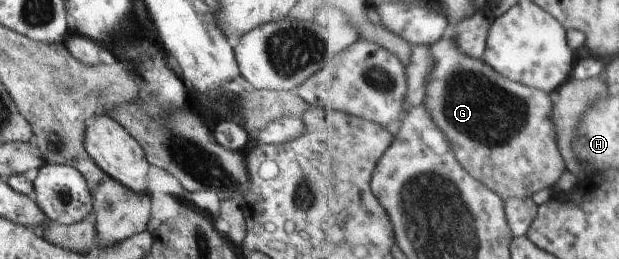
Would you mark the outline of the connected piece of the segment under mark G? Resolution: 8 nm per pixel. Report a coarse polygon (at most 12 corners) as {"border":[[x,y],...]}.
{"border":[[432,47],[424,105],[459,163],[529,199],[567,169],[554,95]]}

